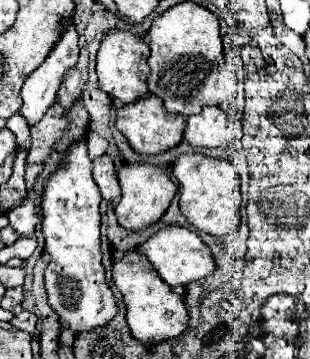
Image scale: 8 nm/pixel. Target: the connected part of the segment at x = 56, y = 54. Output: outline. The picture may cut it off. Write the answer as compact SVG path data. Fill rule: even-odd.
M62 18L60 24L62 24L62 32L60 32L58 42L54 44L54 48L50 50L46 60L26 78L26 82L22 86L22 102L24 104L22 104L20 112L28 120L30 126L34 126L38 120L42 120L46 110L56 102L56 96L58 96L60 84L64 82L66 70L70 70L78 62L78 32L74 26L74 18Z

